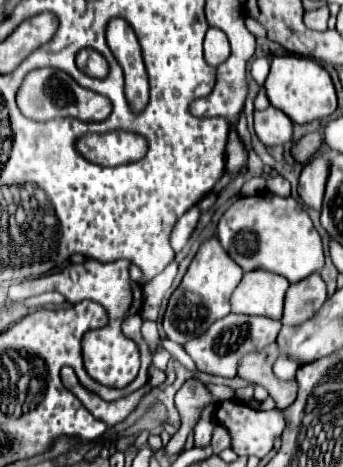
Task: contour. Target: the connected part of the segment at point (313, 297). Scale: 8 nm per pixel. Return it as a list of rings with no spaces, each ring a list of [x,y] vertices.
[[[318,273],[302,279],[300,283],[292,283],[286,293],[282,323],[300,325],[312,319],[326,301],[326,297],[326,283]]]

